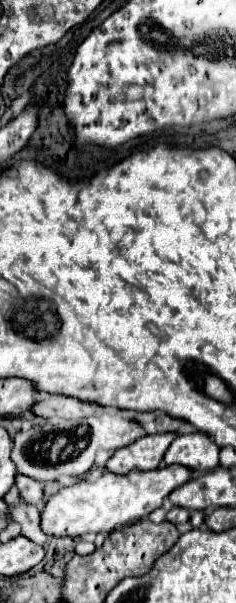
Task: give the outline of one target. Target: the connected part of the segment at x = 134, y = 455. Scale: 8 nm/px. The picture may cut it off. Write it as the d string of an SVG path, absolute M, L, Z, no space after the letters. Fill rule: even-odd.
M150 434L136 442L132 442L126 448L120 448L114 452L114 456L104 464L106 470L114 474L128 474L132 470L156 470L166 448L176 438L176 434Z

